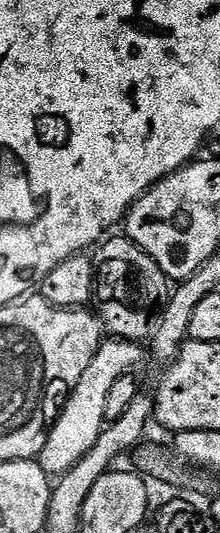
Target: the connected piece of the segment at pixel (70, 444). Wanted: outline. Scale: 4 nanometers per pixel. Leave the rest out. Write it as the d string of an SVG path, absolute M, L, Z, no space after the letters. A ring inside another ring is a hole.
M118 339L104 340L100 345L97 355L93 355L93 363L85 367L77 387L63 404L59 418L47 431L47 442L37 458L40 467L49 475L62 475L68 473L73 466L89 451L93 451L93 443L102 435L108 424L105 415L105 406L109 399L109 390L117 379L128 376L143 361L145 349L138 341L121 341Z

